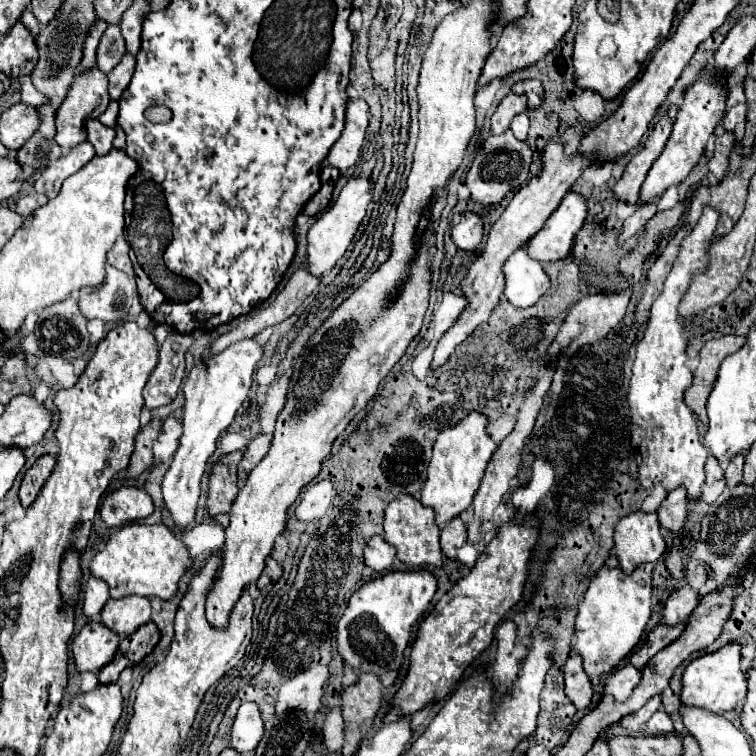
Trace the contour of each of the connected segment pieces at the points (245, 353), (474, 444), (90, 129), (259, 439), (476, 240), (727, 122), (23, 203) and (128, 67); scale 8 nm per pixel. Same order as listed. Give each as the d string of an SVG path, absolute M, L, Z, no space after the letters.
M242 340L228 346L224 352L216 356L204 354L202 362L190 370L188 378L182 384L186 396L182 414L184 432L180 436L178 452L162 480L162 494L166 508L170 510L174 524L182 532L186 530L186 526L194 524L196 506L200 498L200 480L206 468L206 460L214 454L220 434L226 432L226 428L232 424L236 416L236 410L248 398L248 390L252 386L252 374L260 358L262 358L262 348L252 340Z
M474 410L466 418L462 418L456 426L444 430L436 438L432 460L428 466L428 478L422 488L420 502L434 510L436 524L440 528L444 526L444 522L452 520L472 504L474 494L482 482L486 464L492 458L494 450L498 448L498 444L488 436L486 426L488 426L488 418Z
M88 120L86 132L88 132L88 142L94 146L98 156L104 156L112 150L112 140L116 138L114 128L104 126L100 120Z
M260 434L260 436L256 436L248 444L248 448L244 452L244 458L238 464L238 480L246 480L248 478L250 470L268 454L270 442L272 442L272 436L270 434Z
M464 212L462 220L452 228L452 242L466 252L474 252L484 238L484 222L474 212Z
M736 104L726 112L726 116L722 120L722 126L724 126L726 132L734 132L736 126L742 124L744 120L746 120L746 104Z
M22 196L18 202L16 202L16 212L20 212L20 216L30 216L36 208L40 208L42 204L46 204L48 198L46 196Z
M126 54L120 64L108 74L108 80L110 80L110 98L112 100L118 100L120 94L124 92L124 88L130 84L132 76L134 76L134 68L136 68L136 58L132 54Z

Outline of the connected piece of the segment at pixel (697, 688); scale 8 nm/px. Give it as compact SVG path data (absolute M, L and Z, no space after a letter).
M730 642L724 648L694 658L684 674L682 674L682 692L680 692L680 704L692 706L692 708L704 708L714 714L722 714L728 710L734 710L734 706L746 698L746 678L740 668L740 644Z

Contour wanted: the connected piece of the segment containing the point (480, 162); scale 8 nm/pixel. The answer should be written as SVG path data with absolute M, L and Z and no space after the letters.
M526 114L516 116L516 120L512 120L510 124L510 130L500 136L486 138L482 144L482 150L474 156L472 168L468 170L468 176L466 176L466 186L470 188L474 202L480 202L484 206L498 204L504 200L508 192L516 192L520 186L526 184L530 176L530 164L532 164L532 150L526 142L522 142L528 138L528 116Z

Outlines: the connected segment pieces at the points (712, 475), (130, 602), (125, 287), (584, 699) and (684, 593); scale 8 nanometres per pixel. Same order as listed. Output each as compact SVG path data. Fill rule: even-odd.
M708 456L704 472L706 472L706 482L716 482L724 478L724 470L720 468L720 462L714 456Z
M144 596L110 598L102 608L102 622L122 638L130 636L136 628L150 622L150 600Z
M106 266L106 278L98 288L80 290L80 312L86 318L100 318L104 322L126 322L128 310L136 296L136 282L112 268Z
M572 652L564 664L564 680L566 680L566 696L574 702L576 708L586 708L592 700L592 682L584 672L582 658Z
M684 586L680 590L674 590L670 594L670 598L666 600L666 606L664 606L664 618L662 618L662 624L666 626L678 626L680 622L684 622L686 618L692 616L694 608L698 606L698 592Z

